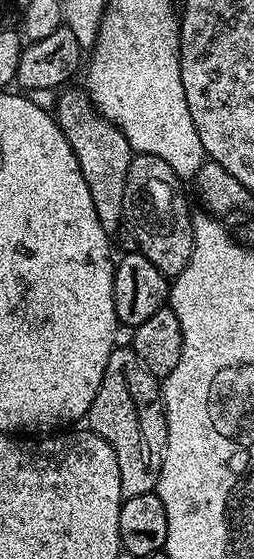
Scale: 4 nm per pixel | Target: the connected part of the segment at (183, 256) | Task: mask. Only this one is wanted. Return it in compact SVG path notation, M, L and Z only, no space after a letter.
M147 153L131 160L128 179L124 183L122 216L125 224L136 235L138 252L144 254L167 279L181 275L194 250L194 217L182 185L183 178L178 177L164 159L156 159L156 155Z

